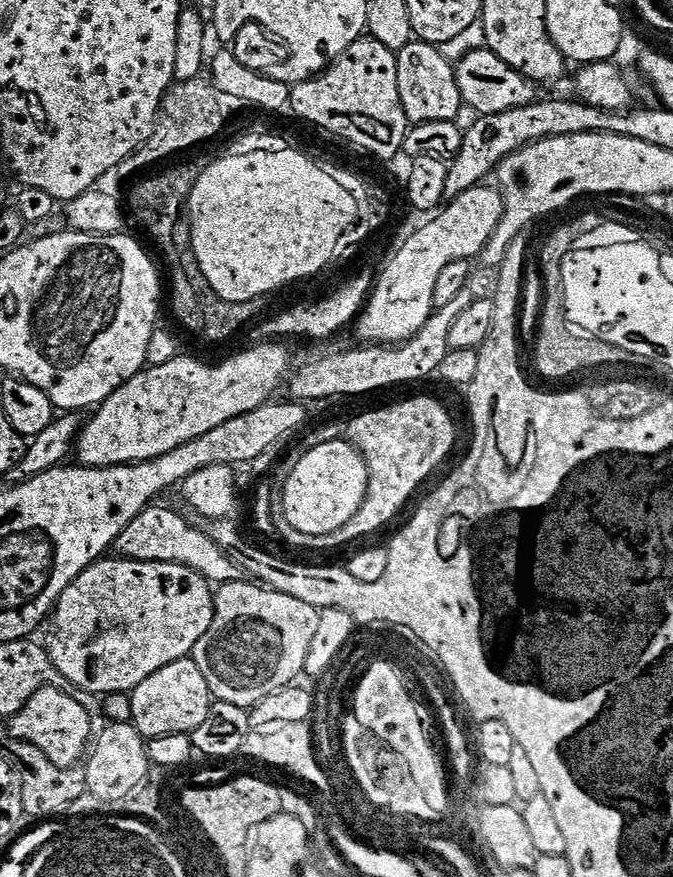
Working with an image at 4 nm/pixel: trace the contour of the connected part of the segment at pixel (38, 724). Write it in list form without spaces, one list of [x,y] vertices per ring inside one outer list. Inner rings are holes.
[[[52,685],[39,688],[19,714],[12,716],[7,724],[10,736],[30,742],[37,753],[63,769],[77,767],[81,763],[87,753],[94,724],[83,701],[69,694],[69,691]]]

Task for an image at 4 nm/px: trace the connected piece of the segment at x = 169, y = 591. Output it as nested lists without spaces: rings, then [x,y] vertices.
[[[101,558],[92,563],[86,571],[78,574],[74,582],[60,595],[56,602],[54,615],[51,617],[52,637],[46,640],[46,651],[52,660],[52,665],[68,679],[69,685],[80,687],[81,693],[94,692],[97,694],[107,694],[109,692],[131,693],[133,688],[137,688],[150,674],[162,670],[162,666],[170,666],[170,662],[178,662],[191,657],[192,651],[196,649],[198,638],[210,630],[210,622],[214,618],[216,601],[214,599],[213,585],[203,576],[192,568],[187,568],[181,564],[167,564],[166,562],[142,562],[141,560],[125,560],[123,558]]]

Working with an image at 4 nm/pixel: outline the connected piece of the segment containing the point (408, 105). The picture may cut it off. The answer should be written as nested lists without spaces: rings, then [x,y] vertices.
[[[413,39],[401,52],[396,53],[398,66],[398,98],[402,98],[404,113],[412,124],[455,120],[462,106],[456,70],[453,61],[437,45]]]

